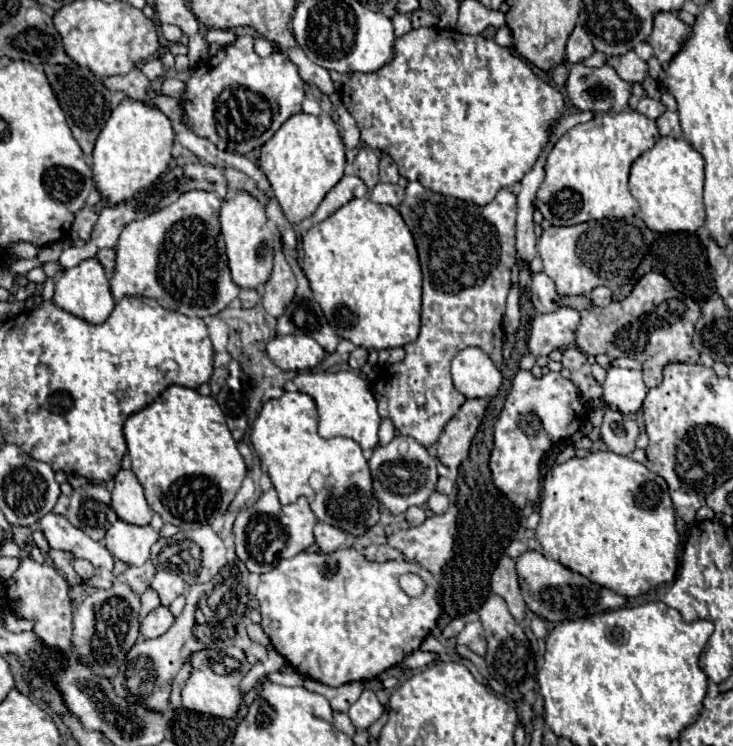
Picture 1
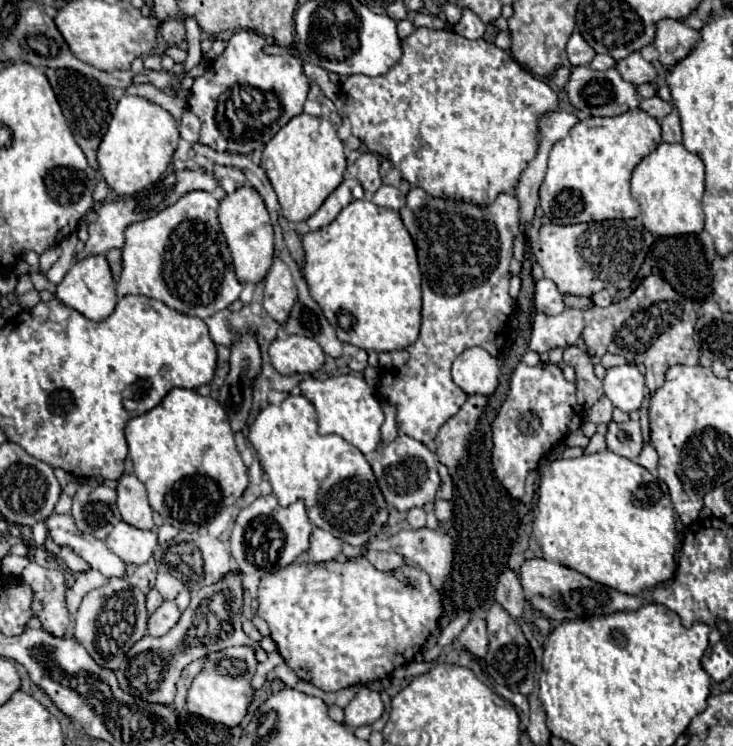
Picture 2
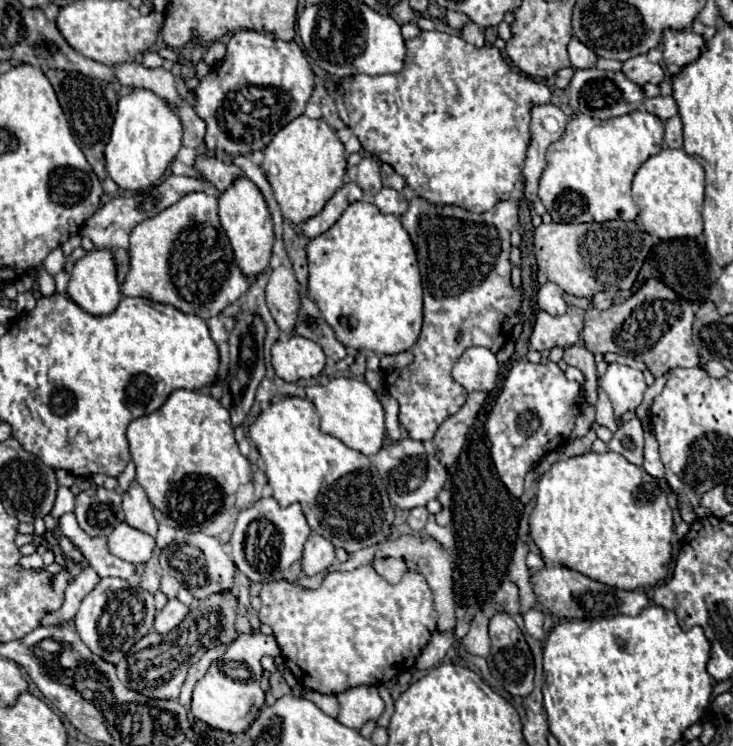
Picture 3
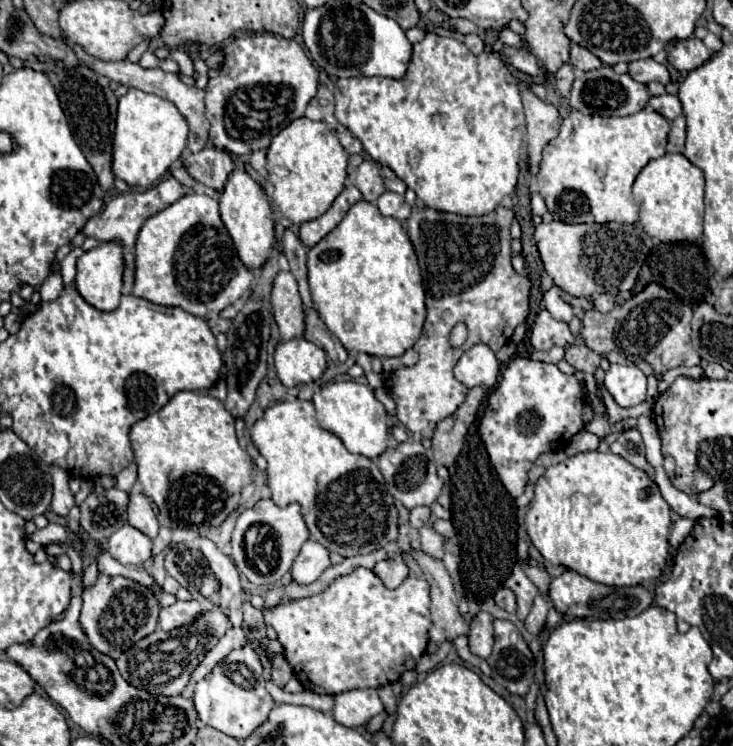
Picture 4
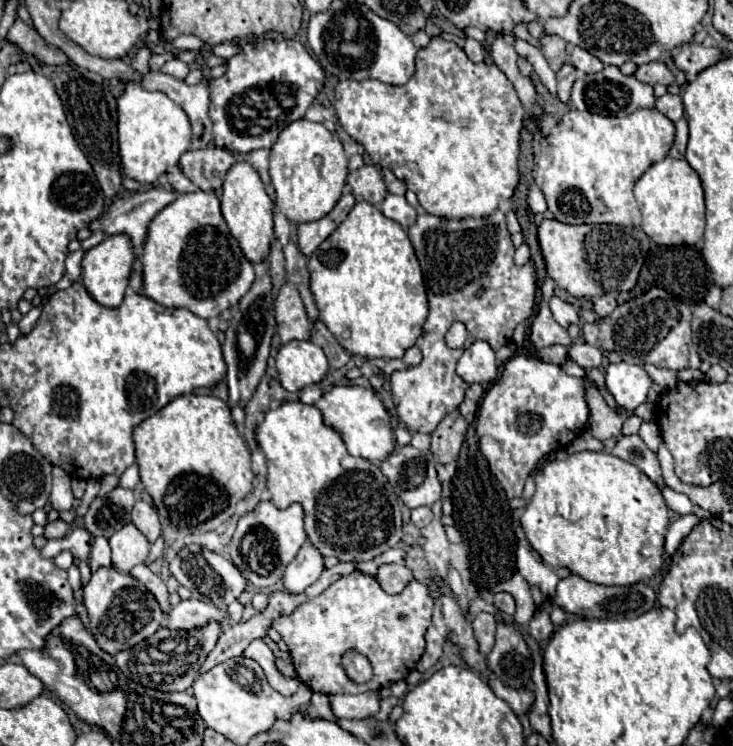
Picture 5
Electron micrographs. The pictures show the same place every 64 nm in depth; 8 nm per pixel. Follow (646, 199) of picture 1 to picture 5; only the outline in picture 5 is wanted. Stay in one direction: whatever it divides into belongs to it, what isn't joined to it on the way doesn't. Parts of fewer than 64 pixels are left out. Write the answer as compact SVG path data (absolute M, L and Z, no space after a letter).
M666 156L654 162L636 182L634 196L642 212L642 230L660 246L700 246L704 236L704 192L698 174L686 160Z

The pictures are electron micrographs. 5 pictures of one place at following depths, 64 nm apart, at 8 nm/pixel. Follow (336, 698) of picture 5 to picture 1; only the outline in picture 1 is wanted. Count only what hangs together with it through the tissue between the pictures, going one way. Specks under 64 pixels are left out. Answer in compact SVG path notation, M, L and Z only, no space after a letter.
M364 690L362 696L348 710L348 716L350 716L350 720L352 720L356 730L368 728L382 714L384 714L384 706L380 704L380 700L376 698L376 694L372 690Z

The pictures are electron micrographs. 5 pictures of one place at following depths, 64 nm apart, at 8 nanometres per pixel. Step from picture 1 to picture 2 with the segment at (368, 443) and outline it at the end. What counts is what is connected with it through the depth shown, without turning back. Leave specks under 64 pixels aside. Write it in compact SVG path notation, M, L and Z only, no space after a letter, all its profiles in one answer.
M342 374L342 376L332 376L326 380L306 378L300 384L300 390L316 406L320 434L342 436L346 442L356 446L362 454L370 454L378 448L378 444L382 442L380 426L384 422L384 412L376 398L374 388L370 388L362 376Z

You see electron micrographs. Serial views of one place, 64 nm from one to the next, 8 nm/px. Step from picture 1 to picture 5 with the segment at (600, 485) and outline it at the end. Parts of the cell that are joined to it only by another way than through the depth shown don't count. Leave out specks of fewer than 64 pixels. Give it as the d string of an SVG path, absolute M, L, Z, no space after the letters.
M576 452L564 460L548 462L534 478L536 492L526 506L520 524L530 546L552 568L568 568L588 582L604 586L628 586L650 580L662 568L664 534L668 530L668 506L656 484L634 464L608 452Z

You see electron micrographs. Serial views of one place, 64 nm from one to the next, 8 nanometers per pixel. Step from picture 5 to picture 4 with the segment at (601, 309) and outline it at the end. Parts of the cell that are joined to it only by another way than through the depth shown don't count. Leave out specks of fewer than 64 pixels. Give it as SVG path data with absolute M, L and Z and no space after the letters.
M600 294L600 296L594 300L594 308L596 308L598 312L610 312L614 306L616 306L616 304L614 304L614 296L610 296L610 294Z

